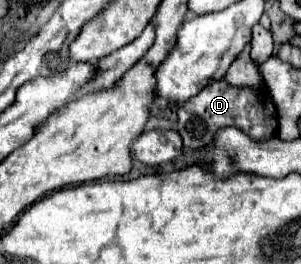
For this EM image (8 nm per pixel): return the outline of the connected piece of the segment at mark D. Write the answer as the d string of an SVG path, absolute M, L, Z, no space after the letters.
M217 80L207 84L199 94L191 96L191 100L183 102L177 110L179 114L179 134L183 138L185 148L199 148L199 144L207 144L211 134L215 134L223 126L243 128L243 132L255 136L275 136L277 134L277 106L273 104L269 90L265 84L257 88L249 86L231 86L227 80Z

